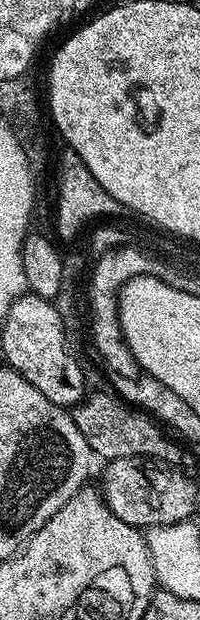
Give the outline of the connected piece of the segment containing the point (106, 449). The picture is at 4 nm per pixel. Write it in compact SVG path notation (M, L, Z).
M87 394L86 398L77 404L72 411L76 421L76 429L80 429L80 433L84 433L84 441L88 441L91 452L97 458L99 455L102 461L145 459L157 461L162 465L181 464L178 463L182 459L182 451L177 447L179 444L151 416L139 408L130 406L117 394L109 394Z

